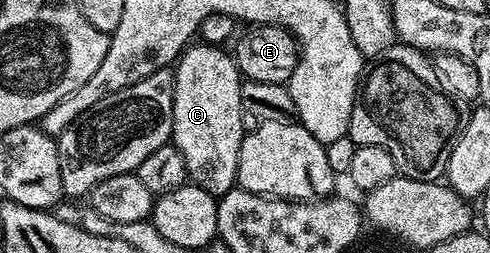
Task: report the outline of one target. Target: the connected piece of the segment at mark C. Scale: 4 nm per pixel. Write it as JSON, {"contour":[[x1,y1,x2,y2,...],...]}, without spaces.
{"contour":[[202,42,192,43,190,47,180,55,177,63,174,65,175,89,170,89,169,92,171,98,171,140,173,141,175,148,181,154,181,158,185,158,188,177,190,177,198,187,203,188,216,198,223,196,230,190,230,188,236,187,239,179,239,155,241,154,241,142,245,135,245,127,243,128,245,113,243,110,243,99,241,98,241,73,239,69,236,68,234,59,232,59,228,53,226,56,223,51,224,49,222,47,213,44,204,44]]}

